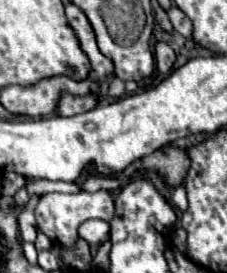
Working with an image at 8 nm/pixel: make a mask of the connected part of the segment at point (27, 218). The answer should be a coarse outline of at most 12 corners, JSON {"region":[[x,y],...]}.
{"region":[[32,194],[18,216],[20,244],[36,240],[40,194]]}

